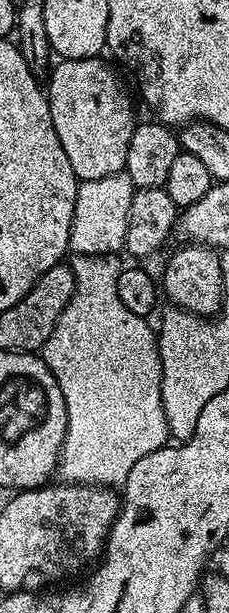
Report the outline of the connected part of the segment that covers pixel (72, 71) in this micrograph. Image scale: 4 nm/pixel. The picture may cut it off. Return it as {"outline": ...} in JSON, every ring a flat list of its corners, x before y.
{"outline":[[97,56,57,61,46,79,54,132,58,132,58,140,62,140,70,168,74,168,80,182,102,180,102,176,121,173,130,148,130,136,138,124,127,88,102,59]]}

